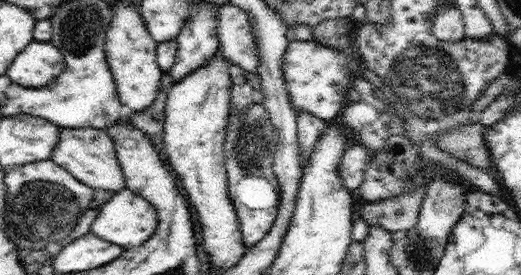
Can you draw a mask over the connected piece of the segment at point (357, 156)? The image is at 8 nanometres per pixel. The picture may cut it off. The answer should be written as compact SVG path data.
M367 145L347 146L341 162L339 162L339 177L343 179L343 185L351 192L360 186L365 174L365 166L371 158L372 151Z

